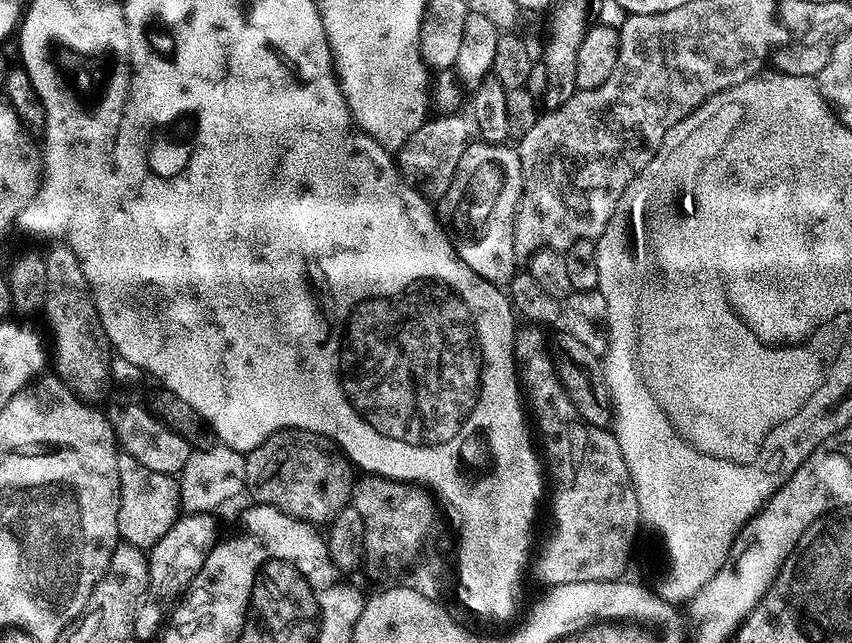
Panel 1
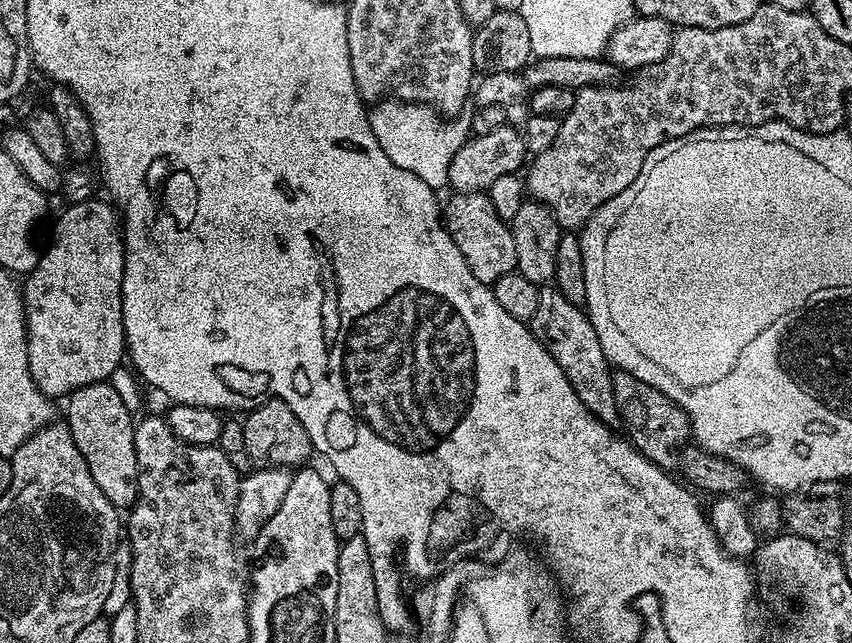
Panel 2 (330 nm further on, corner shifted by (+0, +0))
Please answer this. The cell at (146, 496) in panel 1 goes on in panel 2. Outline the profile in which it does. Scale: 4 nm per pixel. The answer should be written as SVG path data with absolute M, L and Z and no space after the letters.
M115 383L91 384L74 390L66 397L68 417L66 423L82 458L86 458L86 466L90 466L90 478L98 482L98 490L110 498L117 510L131 509L138 494L138 458L134 454L134 419L124 396L115 388Z

